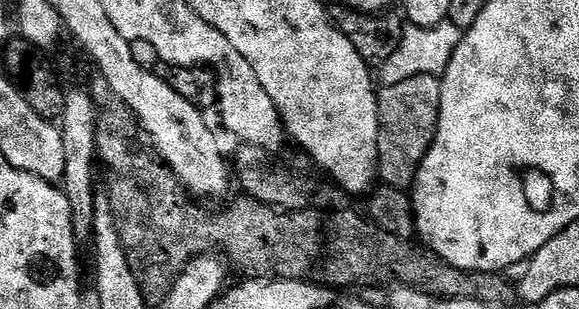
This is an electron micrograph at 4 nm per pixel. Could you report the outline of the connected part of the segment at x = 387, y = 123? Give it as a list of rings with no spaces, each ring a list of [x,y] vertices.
[[[414,76],[402,84],[390,84],[379,91],[378,104],[378,178],[385,186],[407,191],[416,180],[418,168],[436,139],[440,119],[440,78]]]

